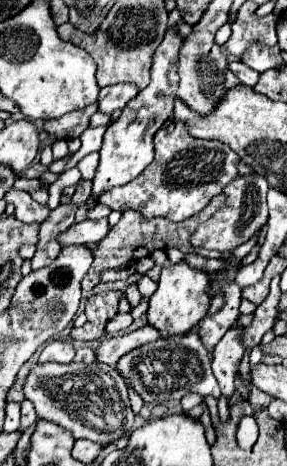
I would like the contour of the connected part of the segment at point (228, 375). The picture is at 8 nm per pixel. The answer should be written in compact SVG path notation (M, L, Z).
M230 328L226 336L214 346L214 360L212 360L212 370L214 376L220 384L222 394L228 398L232 396L234 388L234 378L238 374L238 364L244 356L244 348L240 342L240 332L242 328Z

